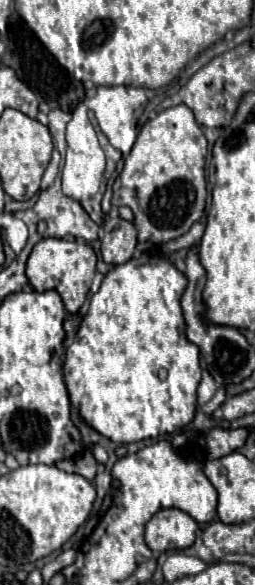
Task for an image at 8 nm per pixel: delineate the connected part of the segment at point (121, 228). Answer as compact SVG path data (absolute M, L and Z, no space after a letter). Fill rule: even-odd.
M108 217L102 225L102 259L110 265L126 263L136 249L136 227L120 217Z

